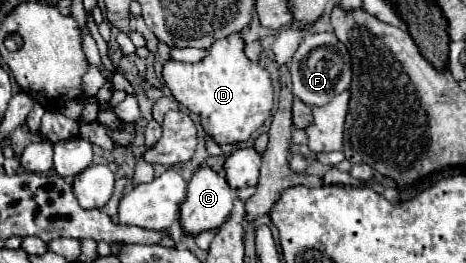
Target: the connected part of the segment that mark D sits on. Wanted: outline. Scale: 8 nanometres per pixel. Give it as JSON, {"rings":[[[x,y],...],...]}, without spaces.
{"rings":[[[230,34],[228,38],[214,42],[206,50],[202,62],[184,64],[168,60],[162,68],[164,84],[170,88],[172,96],[192,114],[200,116],[202,128],[214,136],[218,144],[246,142],[272,112],[274,90],[270,72],[252,62],[244,54],[244,46],[246,42],[240,34]]]}

